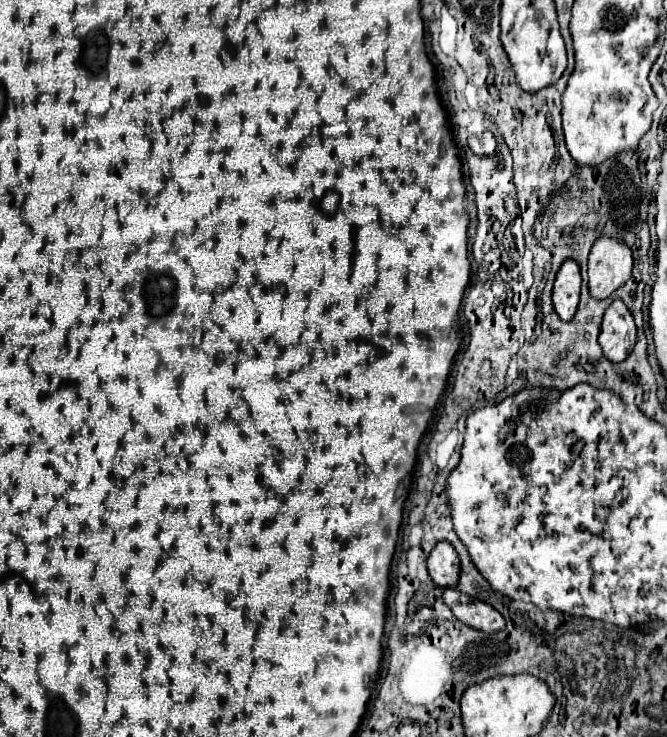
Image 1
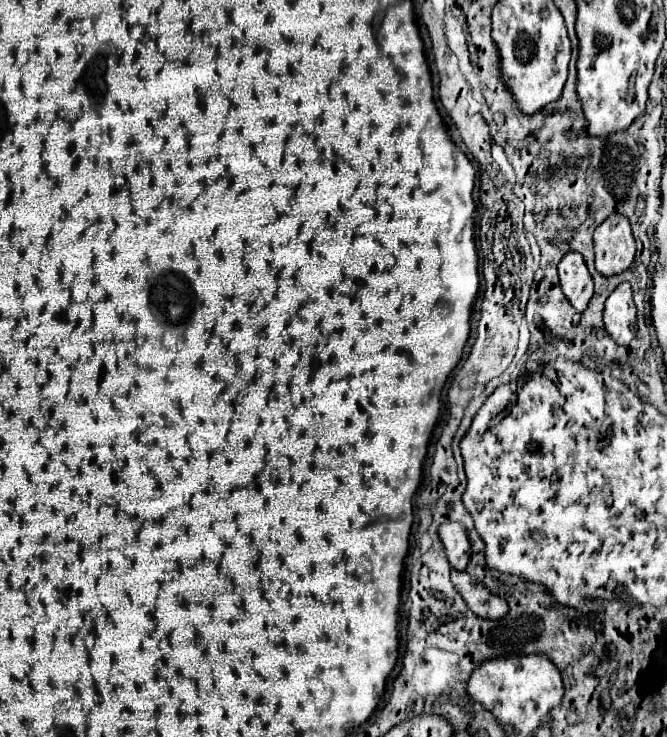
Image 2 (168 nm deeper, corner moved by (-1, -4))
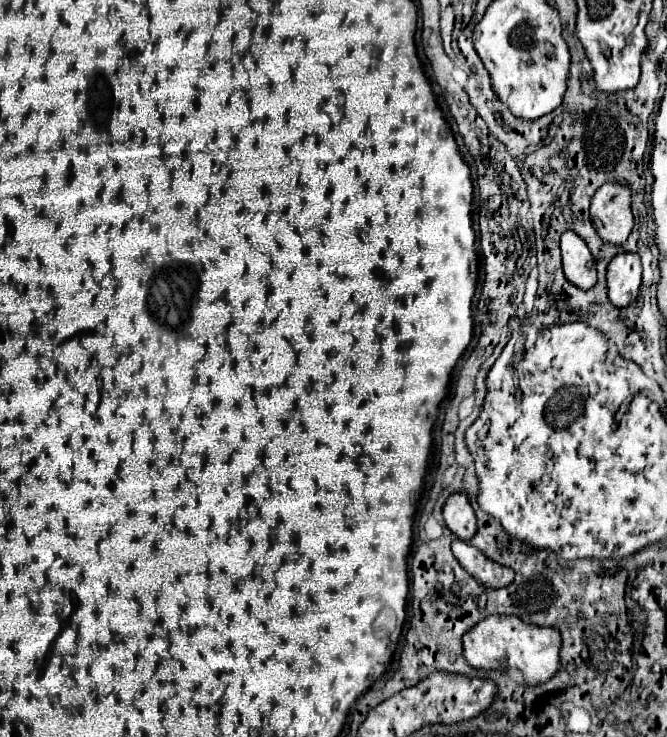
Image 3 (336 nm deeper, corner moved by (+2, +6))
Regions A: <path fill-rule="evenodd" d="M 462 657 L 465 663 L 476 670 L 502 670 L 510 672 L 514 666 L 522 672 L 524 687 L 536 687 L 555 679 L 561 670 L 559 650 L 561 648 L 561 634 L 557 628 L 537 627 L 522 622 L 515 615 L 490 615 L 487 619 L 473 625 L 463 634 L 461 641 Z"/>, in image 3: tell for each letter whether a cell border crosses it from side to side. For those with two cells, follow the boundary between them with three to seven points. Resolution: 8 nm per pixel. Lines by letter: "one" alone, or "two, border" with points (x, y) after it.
A: one

